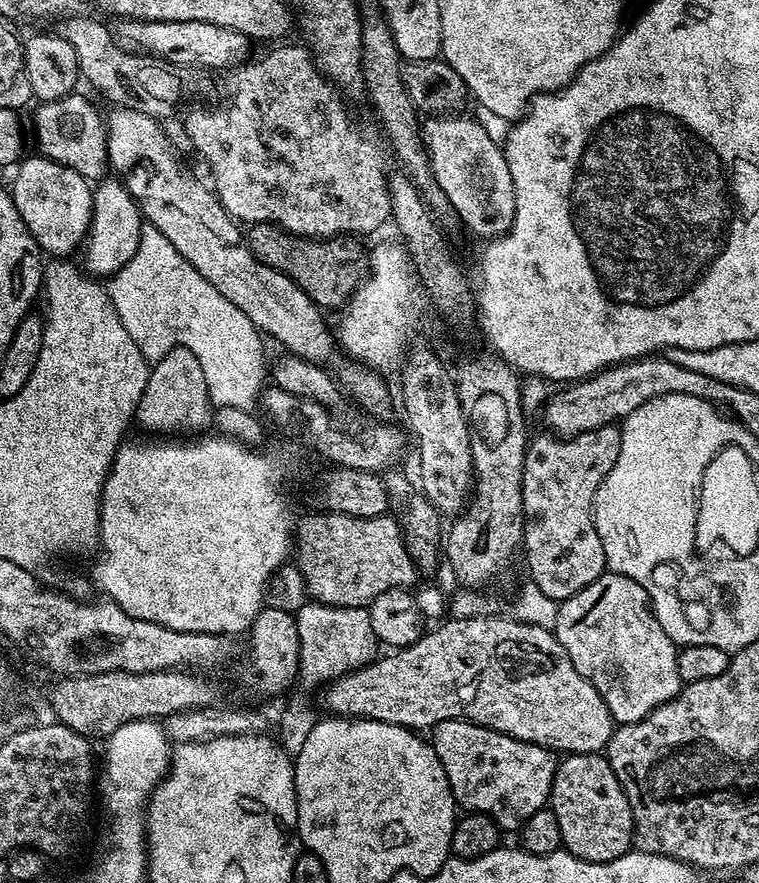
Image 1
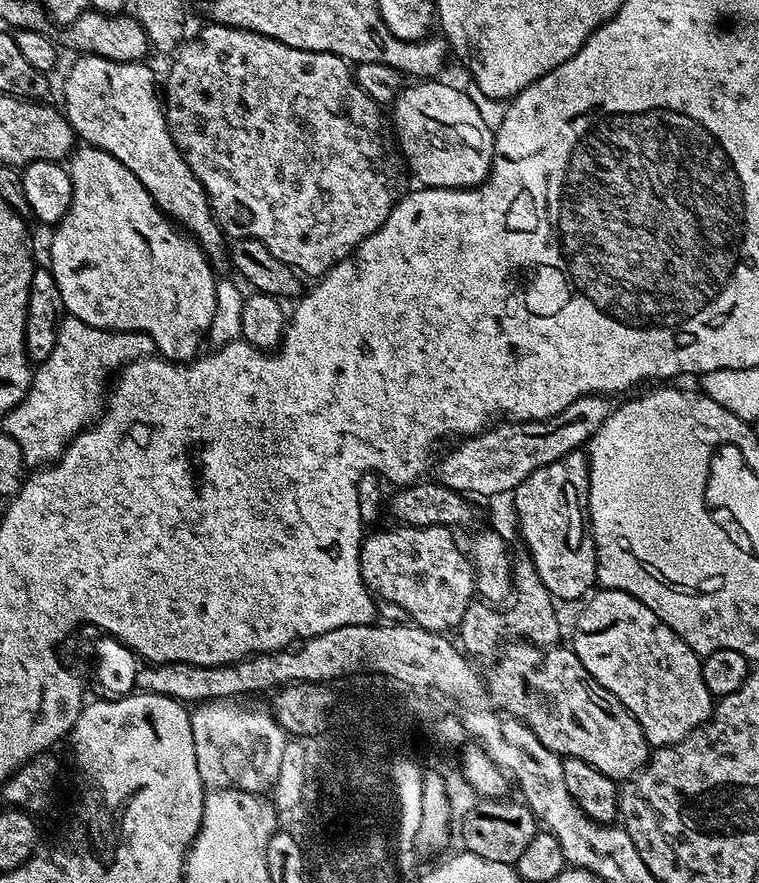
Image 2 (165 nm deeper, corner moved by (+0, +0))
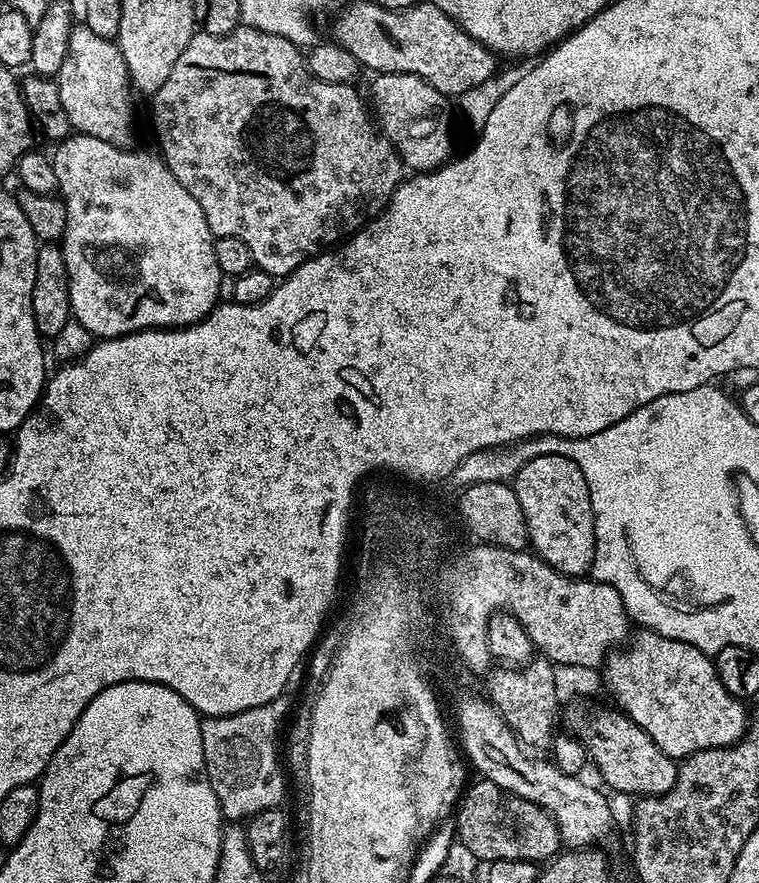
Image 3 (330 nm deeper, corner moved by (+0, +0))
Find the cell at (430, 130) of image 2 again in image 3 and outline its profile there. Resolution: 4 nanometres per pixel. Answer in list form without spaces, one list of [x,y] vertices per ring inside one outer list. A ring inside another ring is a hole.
[[[385,72],[375,79],[372,84],[371,107],[374,109],[379,131],[391,142],[403,167],[413,168],[411,171],[419,174],[442,168],[449,163],[453,155],[452,136],[448,133],[447,122],[440,117],[439,110],[434,106],[437,101],[441,101],[440,91],[414,74]]]

